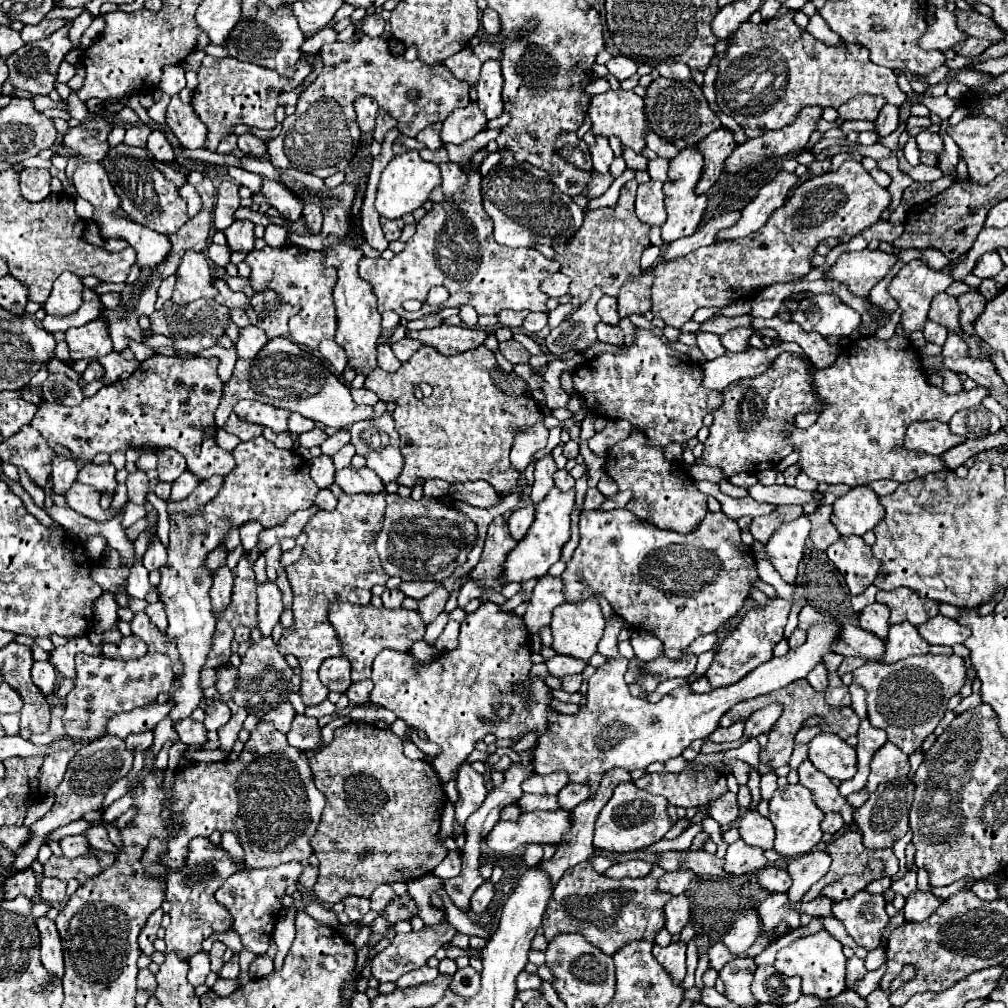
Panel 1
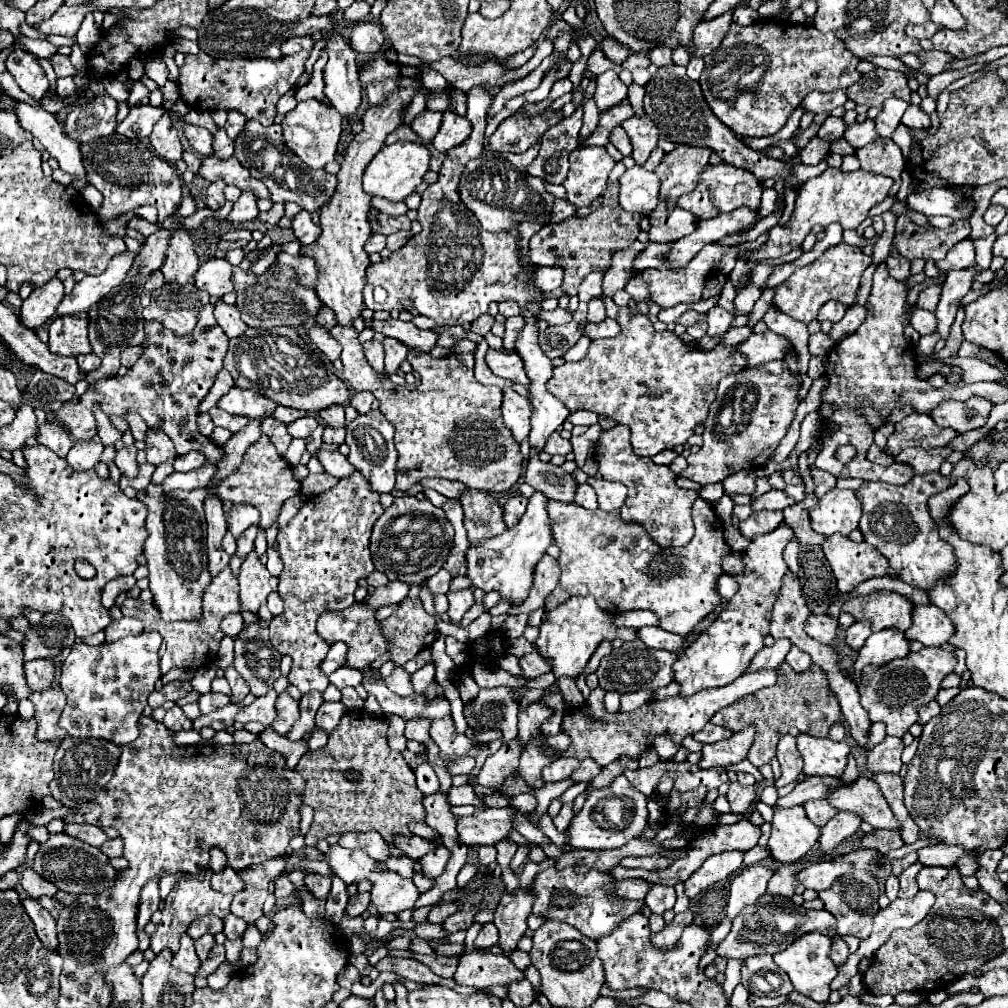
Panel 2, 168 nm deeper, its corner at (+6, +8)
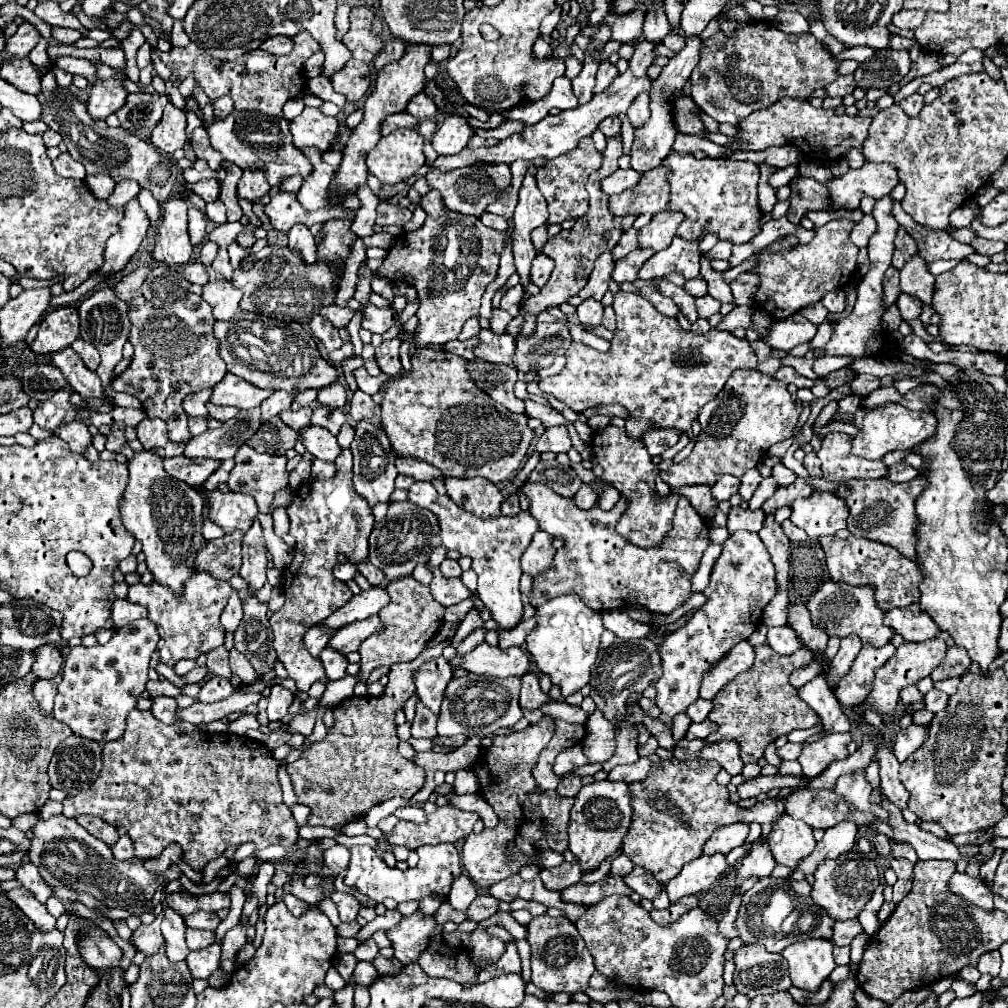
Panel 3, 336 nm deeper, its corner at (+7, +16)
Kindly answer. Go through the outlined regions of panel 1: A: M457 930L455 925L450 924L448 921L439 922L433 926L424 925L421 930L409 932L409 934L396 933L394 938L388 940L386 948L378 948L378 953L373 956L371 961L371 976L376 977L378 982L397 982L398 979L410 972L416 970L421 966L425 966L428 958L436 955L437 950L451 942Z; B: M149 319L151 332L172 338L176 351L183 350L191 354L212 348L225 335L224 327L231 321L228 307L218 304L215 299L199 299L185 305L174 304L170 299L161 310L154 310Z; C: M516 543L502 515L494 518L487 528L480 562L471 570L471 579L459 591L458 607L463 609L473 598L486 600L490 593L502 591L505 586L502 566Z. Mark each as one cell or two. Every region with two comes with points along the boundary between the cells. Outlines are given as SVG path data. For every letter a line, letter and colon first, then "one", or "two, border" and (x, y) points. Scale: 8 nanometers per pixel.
A: one
B: one
C: two, border (470, 579), (474, 579), (484, 589), (482, 598)

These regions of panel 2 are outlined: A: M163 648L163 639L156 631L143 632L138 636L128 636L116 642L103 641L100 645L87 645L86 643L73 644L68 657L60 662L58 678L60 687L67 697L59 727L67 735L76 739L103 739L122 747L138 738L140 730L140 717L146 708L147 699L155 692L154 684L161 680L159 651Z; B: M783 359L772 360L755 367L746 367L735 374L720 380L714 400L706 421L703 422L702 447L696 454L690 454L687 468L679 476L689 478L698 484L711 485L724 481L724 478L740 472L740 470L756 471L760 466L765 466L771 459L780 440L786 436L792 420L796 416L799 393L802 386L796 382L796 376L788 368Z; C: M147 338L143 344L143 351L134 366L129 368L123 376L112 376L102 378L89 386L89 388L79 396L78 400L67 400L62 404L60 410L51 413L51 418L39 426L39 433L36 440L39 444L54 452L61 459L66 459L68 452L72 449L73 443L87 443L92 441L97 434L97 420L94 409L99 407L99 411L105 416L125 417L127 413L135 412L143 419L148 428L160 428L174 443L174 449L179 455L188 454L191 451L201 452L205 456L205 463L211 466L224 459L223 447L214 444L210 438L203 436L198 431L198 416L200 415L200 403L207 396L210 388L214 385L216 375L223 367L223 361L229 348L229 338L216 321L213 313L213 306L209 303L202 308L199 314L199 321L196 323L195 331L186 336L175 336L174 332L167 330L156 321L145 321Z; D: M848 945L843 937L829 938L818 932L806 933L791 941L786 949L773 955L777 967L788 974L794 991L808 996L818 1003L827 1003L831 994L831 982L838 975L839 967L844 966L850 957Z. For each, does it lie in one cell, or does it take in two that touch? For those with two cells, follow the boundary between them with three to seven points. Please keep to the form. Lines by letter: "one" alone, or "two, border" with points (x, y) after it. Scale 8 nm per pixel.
A: one
B: one
C: two, border (51, 419), (54, 419), (74, 441)
D: two, border (833, 939), (829, 949), (829, 958), (838, 967)

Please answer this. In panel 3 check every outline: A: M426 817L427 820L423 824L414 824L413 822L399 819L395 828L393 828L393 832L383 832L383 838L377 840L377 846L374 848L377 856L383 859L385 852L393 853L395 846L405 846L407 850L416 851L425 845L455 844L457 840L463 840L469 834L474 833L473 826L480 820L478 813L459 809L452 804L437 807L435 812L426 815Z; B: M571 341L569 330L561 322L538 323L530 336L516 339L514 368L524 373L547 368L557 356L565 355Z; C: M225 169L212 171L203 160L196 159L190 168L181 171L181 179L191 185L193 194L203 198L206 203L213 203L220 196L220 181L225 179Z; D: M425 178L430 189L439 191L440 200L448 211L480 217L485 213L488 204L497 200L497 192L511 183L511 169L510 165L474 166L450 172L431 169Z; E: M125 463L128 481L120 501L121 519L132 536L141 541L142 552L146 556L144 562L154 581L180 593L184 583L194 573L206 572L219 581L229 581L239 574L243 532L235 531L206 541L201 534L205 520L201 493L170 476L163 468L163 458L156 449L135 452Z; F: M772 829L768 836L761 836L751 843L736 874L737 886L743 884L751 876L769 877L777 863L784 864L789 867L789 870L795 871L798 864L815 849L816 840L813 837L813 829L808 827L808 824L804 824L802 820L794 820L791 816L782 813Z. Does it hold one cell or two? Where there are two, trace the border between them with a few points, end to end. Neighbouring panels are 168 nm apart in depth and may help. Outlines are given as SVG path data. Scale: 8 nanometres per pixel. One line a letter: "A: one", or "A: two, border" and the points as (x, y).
A: one
B: one
C: two, border (219, 181), (215, 178), (207, 178), (196, 181), (191, 185)
D: one
E: two, border (205, 540), (196, 551), (191, 563), (191, 569), (194, 572)
F: two, border (768, 836), (767, 844), (770, 852), (778, 862)

